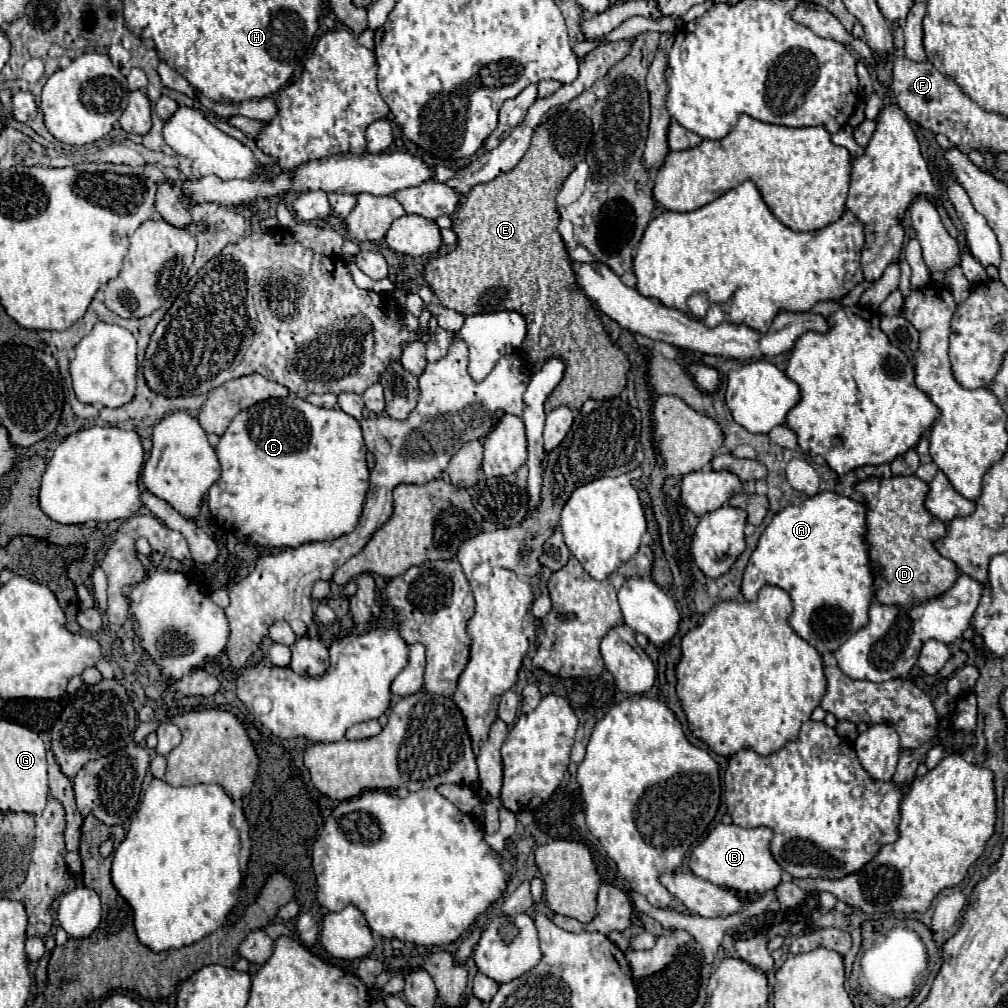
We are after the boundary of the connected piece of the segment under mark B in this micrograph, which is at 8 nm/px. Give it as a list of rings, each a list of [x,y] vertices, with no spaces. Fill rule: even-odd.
[[[716,825],[710,835],[688,853],[688,867],[690,871],[706,879],[722,889],[732,889],[738,893],[758,893],[764,895],[772,891],[782,877],[782,869],[770,855],[770,839],[772,831],[768,827],[758,829],[744,829],[738,825]]]

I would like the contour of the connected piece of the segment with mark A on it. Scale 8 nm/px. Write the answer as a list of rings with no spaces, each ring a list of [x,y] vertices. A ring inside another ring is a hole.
[[[830,491],[818,493],[818,495],[802,501],[800,505],[788,505],[788,507],[784,507],[782,511],[778,511],[774,515],[774,519],[770,521],[770,525],[760,535],[760,541],[758,541],[758,545],[756,545],[756,549],[754,549],[750,561],[748,561],[746,569],[744,569],[744,575],[742,575],[742,595],[744,595],[744,599],[746,601],[756,601],[756,595],[762,589],[762,585],[776,585],[776,587],[784,589],[790,595],[792,605],[794,605],[792,615],[788,617],[788,623],[796,631],[796,635],[802,637],[804,641],[808,641],[822,655],[828,653],[828,651],[836,651],[852,633],[856,633],[858,629],[862,629],[868,623],[868,605],[870,605],[870,601],[874,597],[874,591],[872,591],[872,583],[874,581],[872,581],[872,575],[870,575],[870,569],[868,569],[868,555],[866,555],[868,547],[864,543],[864,531],[866,531],[866,507],[862,503],[858,503],[858,501],[852,501],[848,497],[842,497],[842,495],[836,495],[836,493],[830,493]]]

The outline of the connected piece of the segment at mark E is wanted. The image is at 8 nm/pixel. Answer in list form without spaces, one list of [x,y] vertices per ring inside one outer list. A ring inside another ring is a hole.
[[[558,111],[556,115],[548,117],[548,121],[544,121],[544,123],[534,131],[532,143],[530,143],[526,155],[520,159],[520,163],[518,163],[514,169],[510,169],[510,171],[506,171],[506,173],[502,173],[502,175],[498,175],[496,179],[492,179],[492,181],[488,181],[488,183],[476,185],[476,187],[466,195],[466,199],[458,205],[458,209],[450,215],[450,219],[452,219],[452,231],[454,231],[456,237],[458,237],[456,249],[452,249],[448,255],[434,257],[434,259],[430,259],[430,261],[424,265],[424,281],[426,281],[426,285],[432,289],[432,293],[438,295],[438,299],[440,299],[440,303],[442,303],[444,307],[454,309],[454,311],[458,311],[458,313],[464,315],[464,317],[480,315],[480,313],[490,313],[490,311],[502,311],[502,309],[516,311],[516,313],[520,313],[520,315],[526,319],[526,327],[528,327],[526,339],[524,339],[524,343],[522,343],[522,357],[530,363],[530,355],[540,355],[540,367],[542,367],[542,363],[548,361],[548,357],[560,357],[560,359],[564,361],[564,365],[566,365],[564,377],[562,377],[560,385],[548,395],[548,401],[544,403],[546,413],[550,413],[552,409],[556,409],[556,407],[560,407],[560,405],[566,405],[566,407],[570,407],[572,411],[578,411],[586,399],[610,399],[610,397],[618,397],[618,395],[624,391],[624,387],[626,387],[626,373],[628,373],[628,369],[630,369],[630,363],[626,361],[626,355],[624,355],[624,353],[610,341],[610,337],[606,335],[606,331],[604,331],[604,327],[602,327],[602,323],[600,323],[600,319],[598,319],[596,309],[592,307],[592,303],[584,297],[584,293],[580,293],[580,291],[574,287],[574,273],[572,273],[572,267],[570,267],[570,259],[568,259],[568,253],[566,253],[566,249],[564,249],[564,241],[562,241],[562,237],[560,237],[560,233],[558,233],[558,229],[556,229],[556,225],[558,225],[556,195],[558,195],[558,191],[560,191],[564,179],[568,177],[568,173],[576,167],[576,163],[578,163],[576,157],[580,155],[580,159],[582,159],[582,155],[586,153],[586,143],[588,143],[590,139],[592,139],[592,123],[590,123],[590,119],[588,119],[584,113],[580,113],[580,111]],[[542,335],[548,335],[548,337],[550,337],[550,345],[548,345],[548,347],[542,347],[542,345],[540,345],[540,337],[542,337]]]

